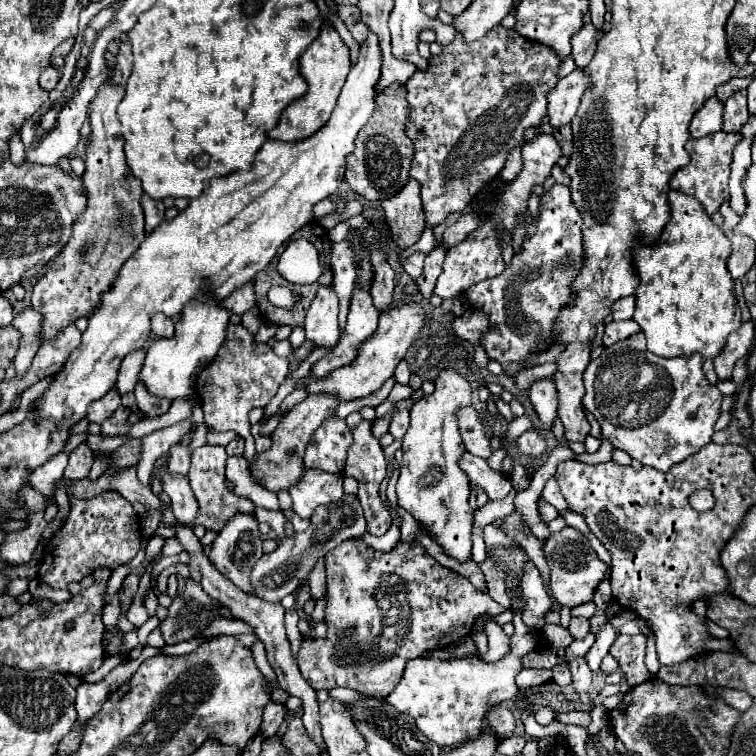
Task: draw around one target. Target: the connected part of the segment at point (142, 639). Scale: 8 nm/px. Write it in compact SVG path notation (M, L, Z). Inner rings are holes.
M153 616L153 618L149 618L149 620L137 630L137 634L139 634L139 644L141 644L141 646L147 644L147 636L149 636L149 632L151 632L157 624L159 624L159 620L157 620L157 616Z

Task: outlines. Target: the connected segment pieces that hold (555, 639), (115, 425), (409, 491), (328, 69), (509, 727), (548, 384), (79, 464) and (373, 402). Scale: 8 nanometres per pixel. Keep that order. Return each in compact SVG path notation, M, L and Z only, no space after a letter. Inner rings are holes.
M547 624L543 628L543 638L547 644L551 644L551 648L567 648L573 642L573 636L567 632L567 628L555 624Z
M125 408L115 410L115 414L101 424L101 434L103 436L127 436L127 432L131 428L127 422L127 416L129 416L129 410L125 410Z
M445 368L439 372L435 380L435 392L429 396L423 396L417 400L411 408L411 426L407 434L403 436L403 462L401 462L401 474L397 482L397 504L405 508L409 514L413 514L417 520L423 522L423 526L435 536L437 544L459 562L471 560L471 528L473 528L473 510L469 506L469 480L467 474L459 468L459 458L463 456L465 448L461 442L461 434L457 428L457 408L469 406L473 400L473 390L467 378L463 378L459 372Z
M323 26L319 32L319 38L303 52L301 56L301 74L309 84L309 90L299 96L299 100L295 100L293 104L289 104L283 114L279 124L273 128L273 132L269 132L271 140L281 140L281 142L299 142L305 140L309 136L313 136L317 130L321 130L333 108L337 102L337 96L345 84L345 78L349 74L351 62L349 62L349 48L343 44L343 40L339 38L337 30Z
M495 704L485 716L487 726L497 734L497 736L511 736L515 730L515 716L509 706L505 704Z
M539 378L535 380L529 390L529 400L535 406L535 412L539 414L539 420L545 428L551 428L551 422L557 416L557 388L551 378Z
M79 444L71 454L69 454L69 464L63 472L65 480L83 480L87 478L91 466L93 466L95 454L87 444Z
M389 378L377 392L373 392L373 394L367 396L367 398L363 398L361 404L363 404L363 406L371 406L371 408L377 408L379 404L383 404L383 402L387 400L387 396L389 396L389 392L391 392L393 386L395 386L395 380Z

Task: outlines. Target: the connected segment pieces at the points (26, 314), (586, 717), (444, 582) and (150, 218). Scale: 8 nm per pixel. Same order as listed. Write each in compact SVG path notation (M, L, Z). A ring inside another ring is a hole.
M25 308L21 310L13 322L11 322L13 328L17 328L23 336L23 344L19 344L19 352L17 352L17 360L15 360L15 368L17 368L17 374L21 372L27 372L35 352L39 350L39 332L41 332L41 326L43 326L43 316L39 316L39 312L35 312L35 308Z
M565 712L565 714L557 714L555 718L565 724L579 724L579 726L591 724L591 712Z
M345 540L325 556L325 572L327 602L323 622L327 624L327 636L305 638L297 652L297 666L313 690L333 690L343 686L365 696L387 698L399 684L407 660L419 658L427 650L455 646L471 634L477 616L483 612L493 612L493 616L503 612L503 606L491 600L489 594L479 592L461 574L443 568L415 542L399 540L393 550L379 552L361 540ZM361 654L365 654L367 660L359 664Z
M143 194L143 198L141 198L141 206L145 210L145 232L149 234L165 218L165 206L161 200L151 200L151 196L147 196L147 194Z

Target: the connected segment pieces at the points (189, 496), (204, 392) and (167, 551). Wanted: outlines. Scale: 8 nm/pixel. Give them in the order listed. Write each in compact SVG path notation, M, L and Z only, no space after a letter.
M159 466L157 476L161 478L165 494L173 500L175 518L183 524L191 524L197 514L197 500L191 492L187 476L171 476L171 472L167 472L167 466Z
M229 324L223 346L219 348L211 364L199 374L195 384L195 394L201 398L205 424L209 426L209 430L215 432L233 430L239 436L243 436L245 440L243 456L251 462L256 456L256 450L247 414L253 408L265 408L277 394L287 374L289 374L287 358L275 356L271 346L267 344L255 344L253 334L247 332L243 326Z
M167 538L165 540L164 547L161 550L161 556L159 560L163 557L171 556L171 555L178 555L184 551L184 548L176 538Z

